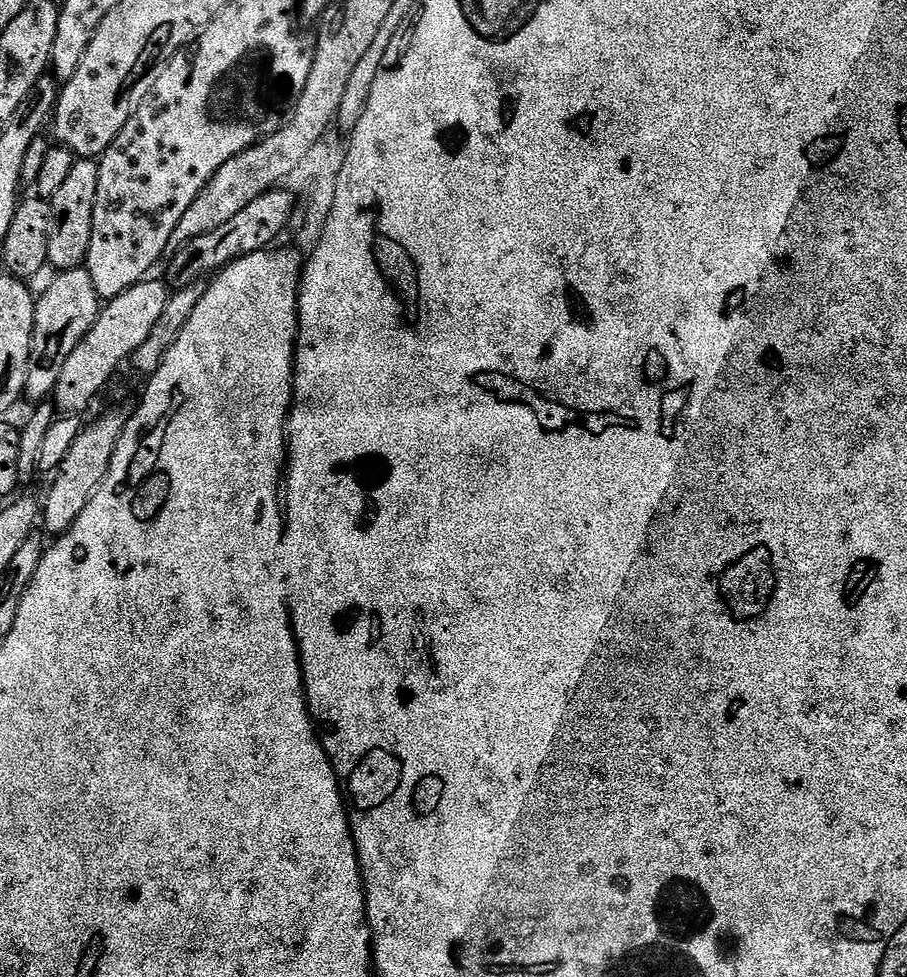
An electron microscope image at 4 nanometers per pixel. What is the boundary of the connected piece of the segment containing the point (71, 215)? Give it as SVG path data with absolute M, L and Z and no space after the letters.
M92 158L77 159L74 170L58 194L50 198L52 225L48 239L48 263L56 267L57 273L69 272L87 261L90 250L90 234L94 230L94 198L98 194L99 163Z

